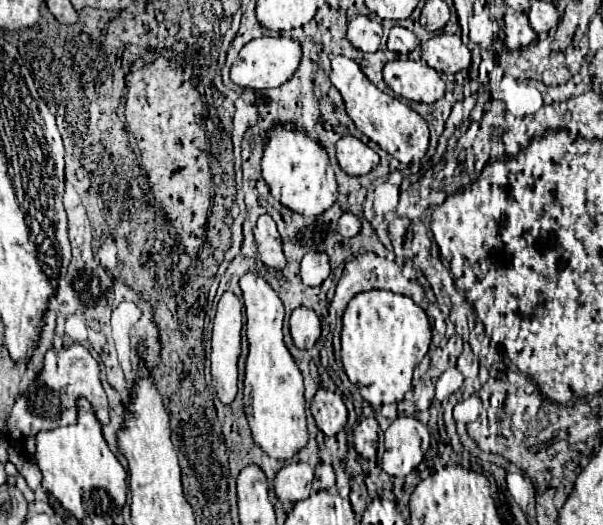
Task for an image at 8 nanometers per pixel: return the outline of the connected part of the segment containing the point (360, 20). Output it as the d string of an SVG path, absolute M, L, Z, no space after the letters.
M357 16L349 22L347 38L355 48L359 48L363 52L377 52L381 34L383 34L383 30L381 30L379 22L371 20L369 16Z

